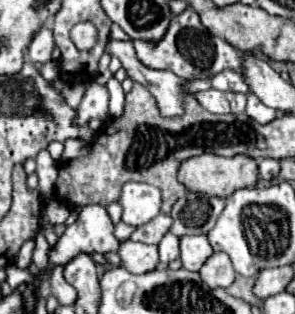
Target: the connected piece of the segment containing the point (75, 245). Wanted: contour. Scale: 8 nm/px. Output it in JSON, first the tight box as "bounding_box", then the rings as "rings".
{"bounding_box":[48,205,120,277],"rings":[[[86,205],[80,209],[78,219],[66,227],[64,235],[58,239],[58,245],[50,249],[50,265],[48,277],[54,265],[66,265],[80,251],[84,253],[108,253],[116,251],[120,241],[114,237],[114,225],[106,207],[102,205]]]}

